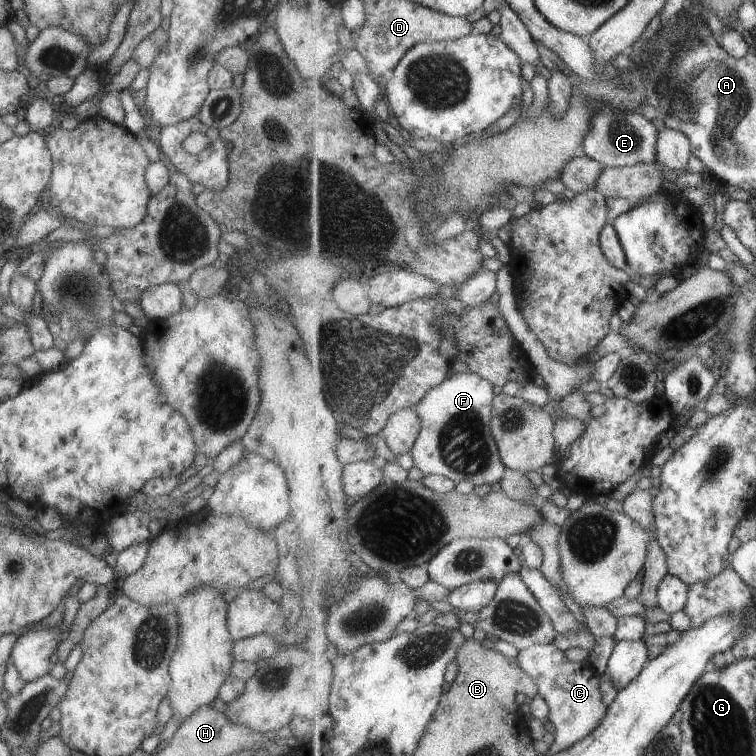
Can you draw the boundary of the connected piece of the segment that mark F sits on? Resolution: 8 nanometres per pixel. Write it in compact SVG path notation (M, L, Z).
M476 372L451 375L446 381L435 386L430 394L416 406L417 413L423 420L419 441L413 450L418 468L425 475L444 475L458 483L469 481L474 486L482 486L482 484L491 486L501 483L509 468L503 461L501 446L493 433L496 397L496 384Z

